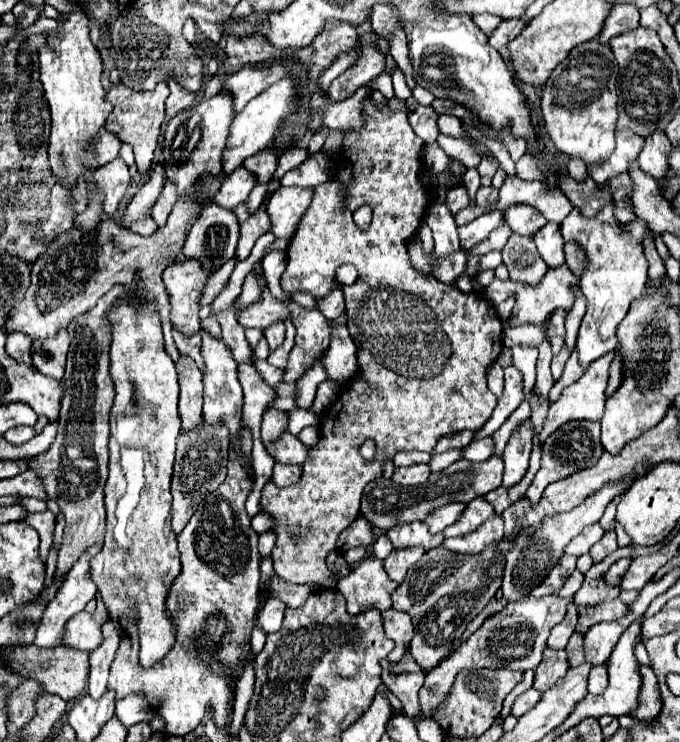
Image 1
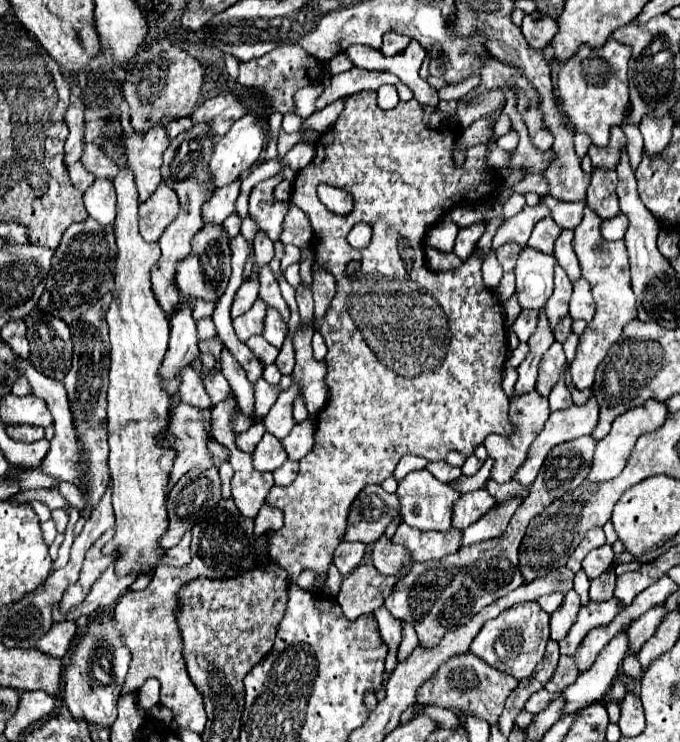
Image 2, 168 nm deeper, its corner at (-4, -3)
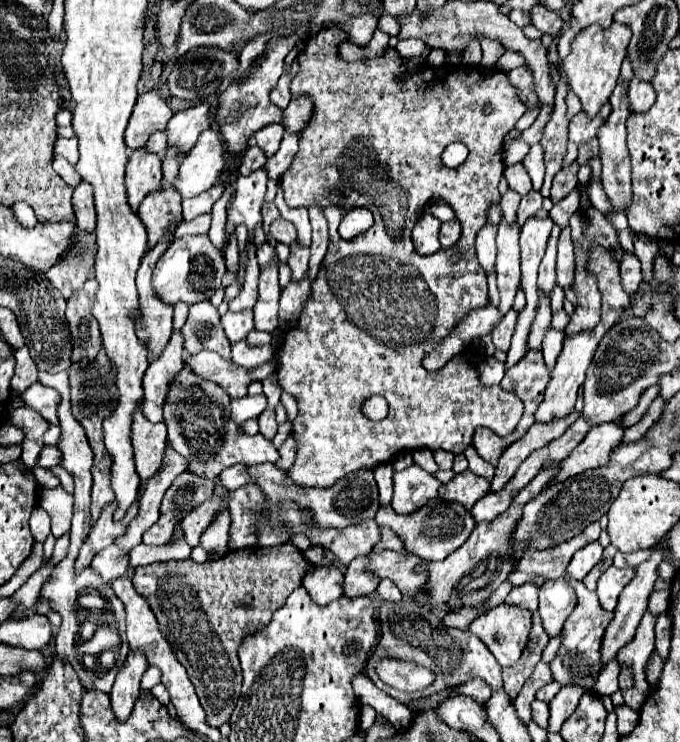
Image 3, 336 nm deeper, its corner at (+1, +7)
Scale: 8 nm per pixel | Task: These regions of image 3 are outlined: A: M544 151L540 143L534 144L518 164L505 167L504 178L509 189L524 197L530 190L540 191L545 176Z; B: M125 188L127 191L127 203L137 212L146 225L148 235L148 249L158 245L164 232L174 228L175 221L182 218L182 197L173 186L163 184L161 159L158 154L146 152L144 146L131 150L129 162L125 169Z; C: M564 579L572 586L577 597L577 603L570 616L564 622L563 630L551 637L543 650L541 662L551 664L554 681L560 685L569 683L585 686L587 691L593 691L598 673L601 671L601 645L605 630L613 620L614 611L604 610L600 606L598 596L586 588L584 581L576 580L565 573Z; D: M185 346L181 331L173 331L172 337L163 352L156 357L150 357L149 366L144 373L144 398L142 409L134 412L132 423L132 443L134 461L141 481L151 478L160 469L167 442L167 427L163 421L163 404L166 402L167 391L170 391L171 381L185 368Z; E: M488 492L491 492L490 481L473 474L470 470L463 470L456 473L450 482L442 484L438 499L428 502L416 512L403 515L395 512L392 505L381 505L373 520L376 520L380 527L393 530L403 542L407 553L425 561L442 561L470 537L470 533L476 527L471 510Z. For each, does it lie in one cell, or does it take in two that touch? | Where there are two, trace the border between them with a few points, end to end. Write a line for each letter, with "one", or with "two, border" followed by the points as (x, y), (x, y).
A: two, border (518, 163), (525, 169), (533, 189)
B: two, border (162, 184), (155, 190), (150, 191), (141, 200), (137, 211)
C: two, border (561, 632), (562, 641), (551, 663)
D: two, border (141, 410), (141, 413), (147, 419), (153, 422), (163, 421)
E: two, border (439, 496), (445, 501), (455, 501), (470, 511)

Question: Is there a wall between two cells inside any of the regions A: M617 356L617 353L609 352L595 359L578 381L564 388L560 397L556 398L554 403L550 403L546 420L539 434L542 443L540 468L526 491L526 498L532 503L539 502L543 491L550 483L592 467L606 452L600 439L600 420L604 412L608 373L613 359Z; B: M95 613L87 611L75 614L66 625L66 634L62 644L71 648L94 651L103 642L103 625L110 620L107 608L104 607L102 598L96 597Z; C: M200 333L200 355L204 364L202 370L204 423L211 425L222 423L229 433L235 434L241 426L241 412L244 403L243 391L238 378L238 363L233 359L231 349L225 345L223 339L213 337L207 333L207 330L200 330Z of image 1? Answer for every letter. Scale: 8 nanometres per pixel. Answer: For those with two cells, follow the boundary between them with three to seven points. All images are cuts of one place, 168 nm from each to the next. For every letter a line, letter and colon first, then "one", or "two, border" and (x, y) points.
A: two, border (599, 422), (585, 418), (571, 419), (559, 426), (542, 443)
B: one
C: one

